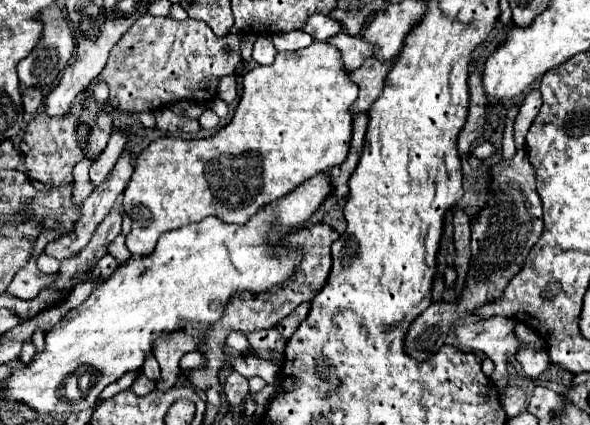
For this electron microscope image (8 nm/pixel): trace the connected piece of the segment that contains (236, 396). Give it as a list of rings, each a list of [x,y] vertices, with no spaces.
[[[231,370],[231,374],[229,374],[227,380],[225,380],[223,394],[225,394],[225,400],[227,400],[231,406],[241,406],[243,398],[249,394],[247,378],[243,378],[239,372]]]

